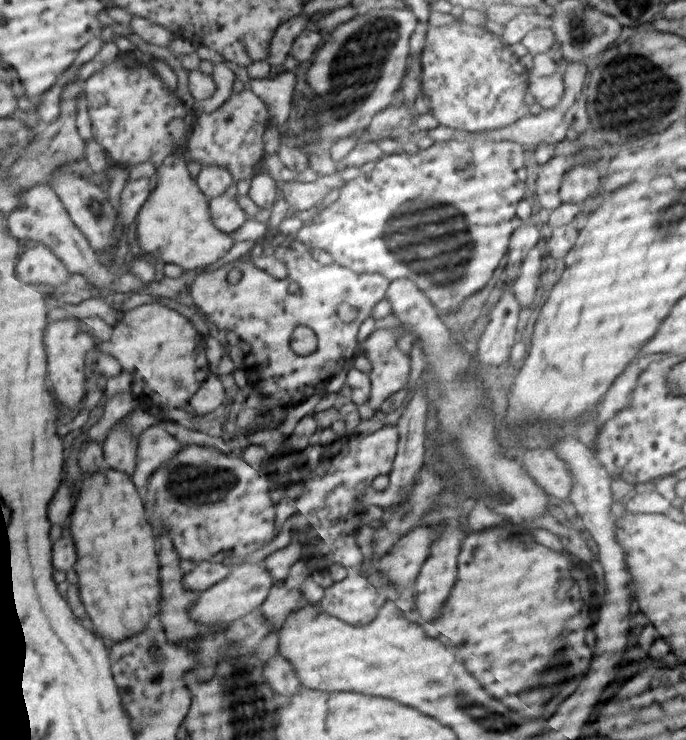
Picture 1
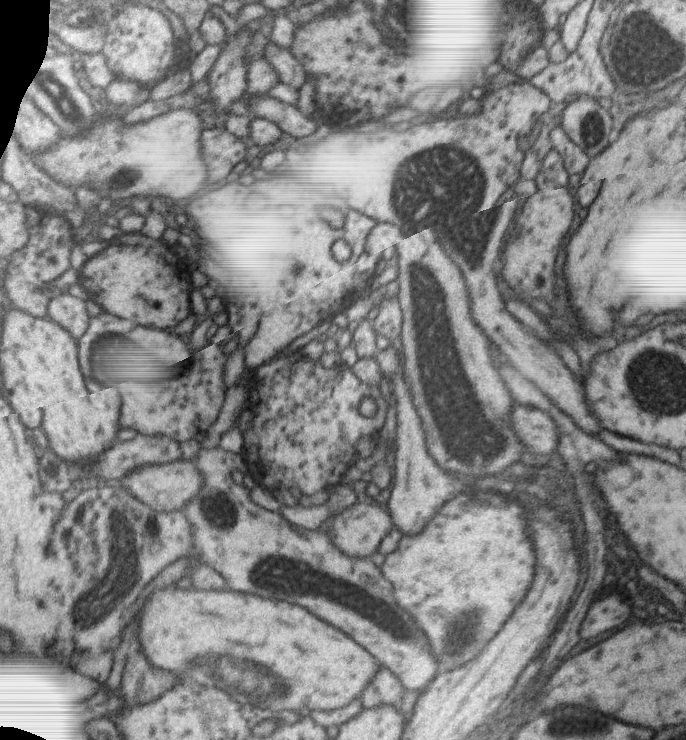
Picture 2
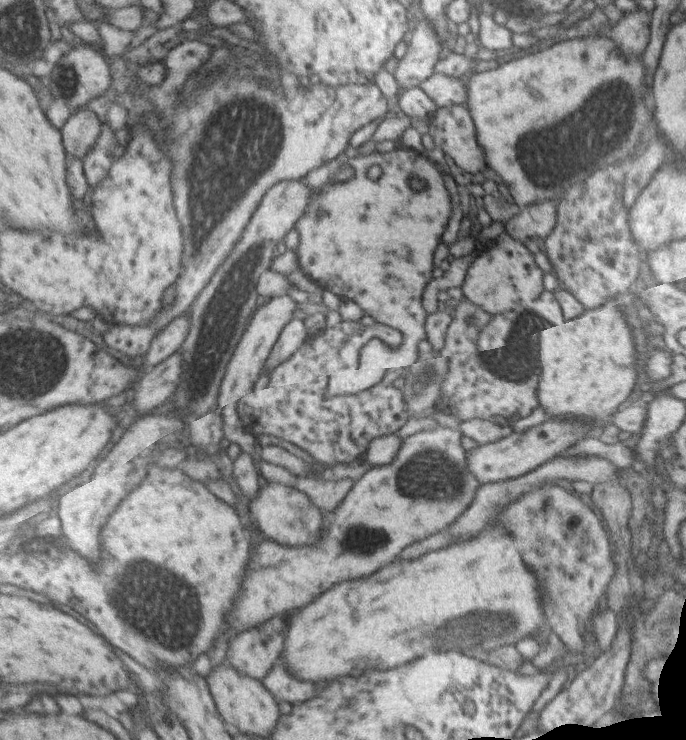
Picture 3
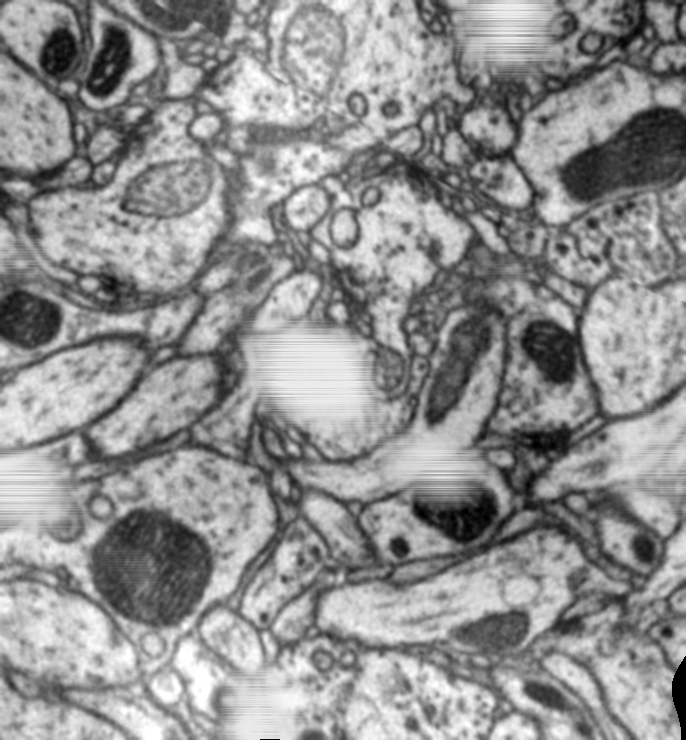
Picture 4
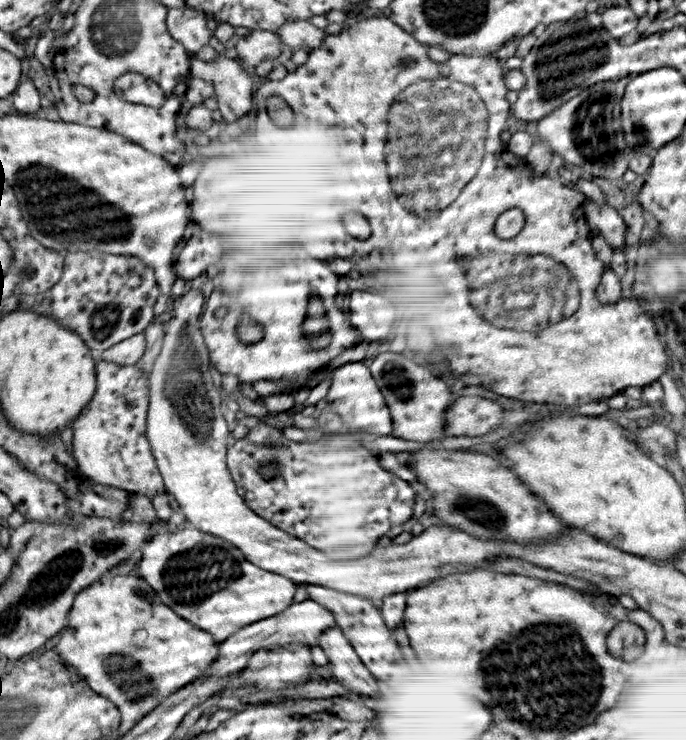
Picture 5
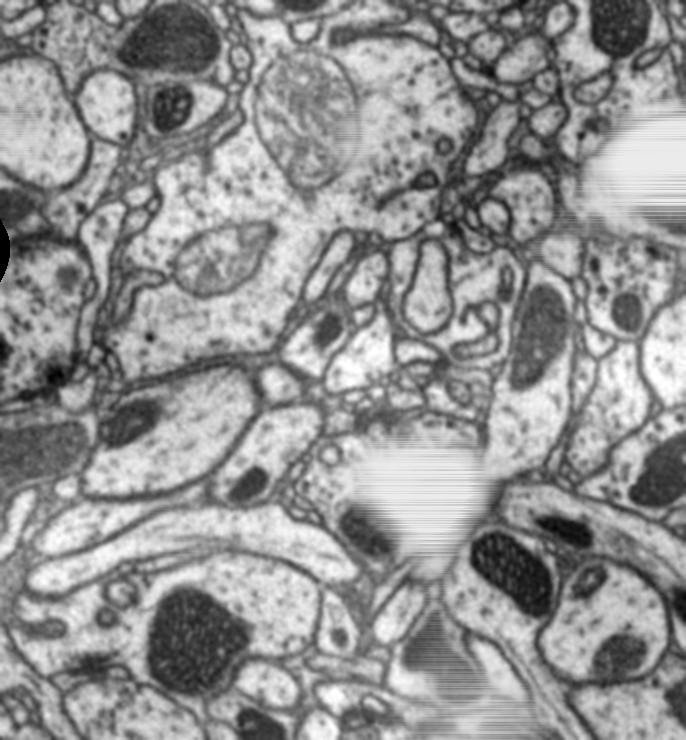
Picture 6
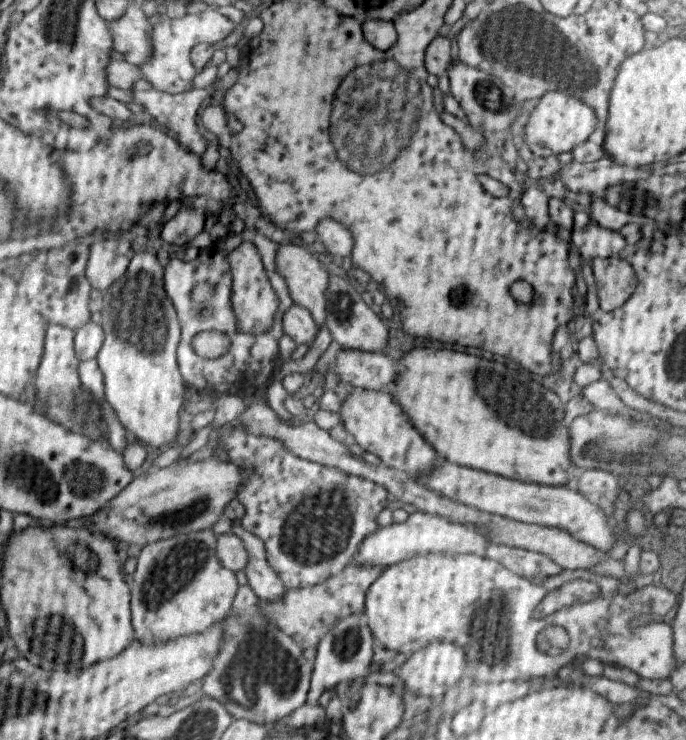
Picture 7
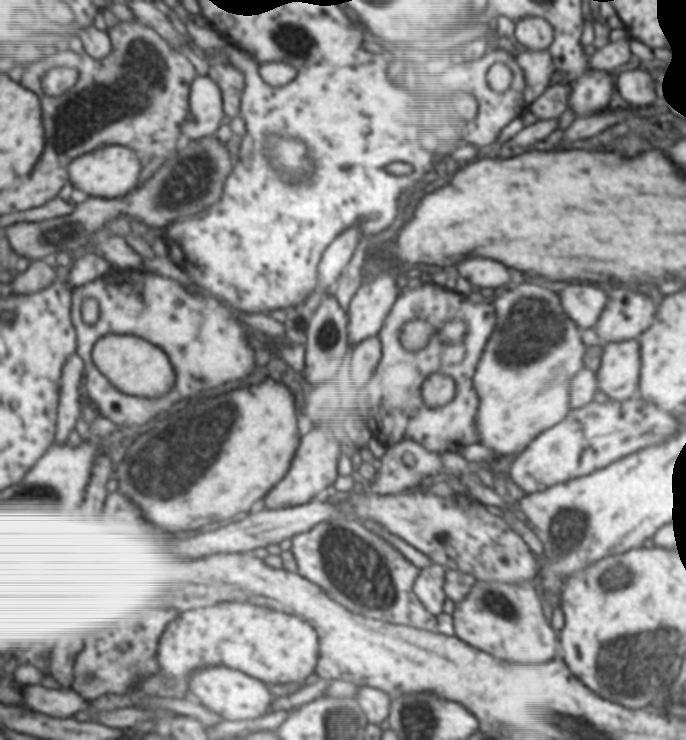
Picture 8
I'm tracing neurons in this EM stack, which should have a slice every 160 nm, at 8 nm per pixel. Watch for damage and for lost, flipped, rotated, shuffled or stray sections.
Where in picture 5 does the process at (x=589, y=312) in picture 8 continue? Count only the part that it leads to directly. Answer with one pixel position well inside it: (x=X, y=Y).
(x=205, y=248)

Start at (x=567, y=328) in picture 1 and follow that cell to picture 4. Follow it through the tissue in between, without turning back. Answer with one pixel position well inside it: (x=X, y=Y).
(x=11, y=121)

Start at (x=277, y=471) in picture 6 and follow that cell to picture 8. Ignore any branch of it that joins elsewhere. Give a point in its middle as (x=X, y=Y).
(x=315, y=466)

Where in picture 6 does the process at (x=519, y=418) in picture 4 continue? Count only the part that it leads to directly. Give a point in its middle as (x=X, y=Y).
(x=620, y=404)

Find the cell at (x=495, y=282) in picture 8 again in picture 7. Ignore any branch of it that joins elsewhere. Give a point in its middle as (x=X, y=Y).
(x=182, y=227)

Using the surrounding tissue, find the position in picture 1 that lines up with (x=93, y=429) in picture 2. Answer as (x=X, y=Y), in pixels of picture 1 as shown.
(x=120, y=570)

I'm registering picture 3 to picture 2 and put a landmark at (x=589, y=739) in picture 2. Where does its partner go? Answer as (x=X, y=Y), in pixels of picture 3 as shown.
(x=55, y=698)

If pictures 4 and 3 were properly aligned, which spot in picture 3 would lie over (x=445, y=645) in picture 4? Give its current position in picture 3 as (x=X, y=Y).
(x=479, y=635)

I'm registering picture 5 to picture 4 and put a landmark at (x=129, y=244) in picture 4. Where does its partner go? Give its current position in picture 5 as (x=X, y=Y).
(x=581, y=351)

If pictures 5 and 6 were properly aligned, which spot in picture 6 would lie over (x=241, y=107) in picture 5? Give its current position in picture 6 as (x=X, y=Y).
(x=491, y=101)

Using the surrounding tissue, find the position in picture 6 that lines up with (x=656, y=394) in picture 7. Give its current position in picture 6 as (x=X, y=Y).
(x=29, y=394)

